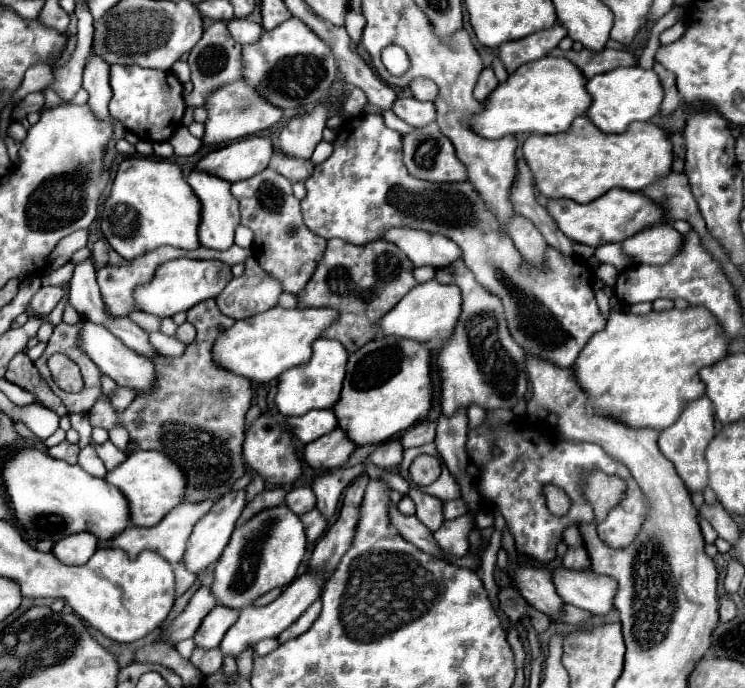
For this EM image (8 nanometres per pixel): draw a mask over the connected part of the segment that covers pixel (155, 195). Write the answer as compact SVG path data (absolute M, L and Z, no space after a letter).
M127 157L121 165L119 171L113 179L111 193L107 201L103 203L101 211L101 231L109 245L127 261L145 255L147 251L155 251L159 247L177 247L177 249L187 249L193 251L199 247L199 219L201 219L201 203L197 195L191 191L189 183L183 179L183 173L177 163L163 161L163 159L153 159L153 157Z

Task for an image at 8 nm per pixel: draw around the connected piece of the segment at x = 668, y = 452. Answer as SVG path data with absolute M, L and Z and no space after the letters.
M707 397L687 403L687 407L681 413L681 417L677 419L677 423L663 429L659 435L661 453L675 465L675 471L683 479L689 493L703 493L705 487L709 485L705 449L713 437L715 437L715 417L713 417L713 405Z

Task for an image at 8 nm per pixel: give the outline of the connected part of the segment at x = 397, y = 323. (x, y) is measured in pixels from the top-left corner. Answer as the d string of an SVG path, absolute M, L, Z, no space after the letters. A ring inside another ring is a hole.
M427 281L427 283L419 283L417 287L413 287L391 311L387 311L387 315L381 317L379 323L375 323L375 327L379 329L379 335L395 335L401 339L415 339L419 343L425 343L431 339L445 341L447 337L451 337L457 325L459 313L461 313L459 287L441 285L437 281Z

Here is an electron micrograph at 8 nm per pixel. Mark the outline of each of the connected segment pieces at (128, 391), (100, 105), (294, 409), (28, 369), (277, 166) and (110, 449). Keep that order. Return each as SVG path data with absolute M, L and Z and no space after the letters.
M117 387L111 395L111 405L115 407L115 411L125 411L133 399L135 399L135 391L131 387Z
M91 51L89 63L85 67L85 75L83 75L83 89L89 93L89 107L93 109L93 113L99 119L109 119L109 99L111 99L111 87L109 87L109 65L97 57Z
M317 339L313 343L313 355L305 367L293 367L279 375L275 405L283 415L303 415L311 409L331 409L339 399L339 391L345 377L347 351L341 343L331 339Z
M19 353L11 359L9 363L9 371L7 371L7 381L31 391L37 395L37 403L43 403L45 407L49 407L51 411L55 411L59 417L65 415L65 407L61 403L61 399L49 389L49 385L43 381L43 377L39 375L37 367L33 365L33 361L27 357L27 353Z
M279 151L273 153L269 167L283 177L287 177L291 183L305 183L311 177L313 161L311 159L291 159L287 155L279 155Z
M105 441L105 443L101 443L101 445L93 443L93 449L95 449L97 457L105 463L105 467L107 467L109 471L127 459L127 455L125 455L123 451L119 451L111 441Z

